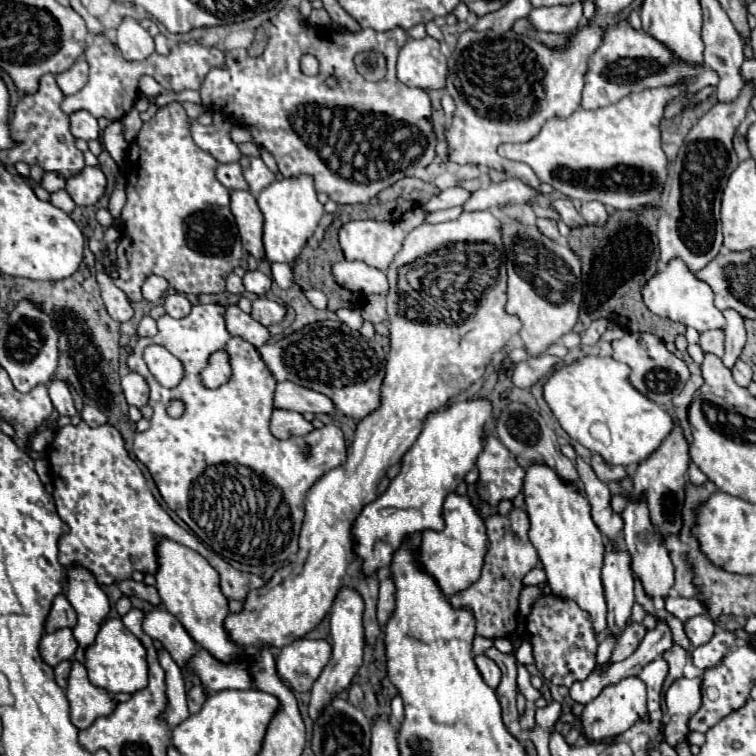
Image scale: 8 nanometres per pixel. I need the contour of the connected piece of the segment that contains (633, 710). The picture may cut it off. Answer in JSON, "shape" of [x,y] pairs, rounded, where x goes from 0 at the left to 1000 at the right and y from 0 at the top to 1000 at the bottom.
{"shape":[[[829,896],[821,898],[819,903],[798,909],[798,914],[771,935],[769,943],[769,970],[776,978],[792,980],[798,975],[811,975],[821,972],[832,962],[837,962],[843,954],[856,954],[856,909],[845,896]]]}

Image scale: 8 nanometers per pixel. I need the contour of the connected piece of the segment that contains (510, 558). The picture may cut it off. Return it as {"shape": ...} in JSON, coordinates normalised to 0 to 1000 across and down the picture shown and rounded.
{"shape":[[[679,671],[671,681],[649,681],[644,684],[644,708],[647,708],[647,731],[642,737],[642,747],[636,763],[623,776],[604,782],[594,790],[599,803],[623,803],[631,819],[631,840],[657,845],[676,843],[684,829],[684,806],[687,806],[687,784],[692,779],[692,763],[710,747],[710,726],[700,716],[700,684],[689,671]]]}

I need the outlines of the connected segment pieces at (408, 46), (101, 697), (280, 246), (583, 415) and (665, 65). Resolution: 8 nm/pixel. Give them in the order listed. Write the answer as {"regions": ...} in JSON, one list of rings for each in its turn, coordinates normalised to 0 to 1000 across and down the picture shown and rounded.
{"regions":[[[[573,49],[541,52],[525,73],[525,104],[538,115],[586,118],[591,78]]],[[[94,874],[94,890],[91,890],[91,903],[86,911],[86,919],[94,933],[94,956],[102,964],[115,964],[123,951],[136,948],[152,938],[152,930],[147,919],[131,909],[126,909],[115,898],[112,880],[104,874]]],[[[396,231],[390,237],[372,237],[351,247],[340,261],[343,276],[348,282],[348,329],[356,348],[382,348],[388,351],[403,327],[406,316],[417,308],[425,287],[427,271],[419,266],[419,253],[409,231]]],[[[774,472],[753,485],[745,485],[729,496],[729,501],[721,507],[718,520],[721,530],[729,538],[734,554],[745,565],[745,570],[766,583],[771,591],[776,591],[782,599],[792,599],[803,612],[808,615],[843,615],[853,610],[874,586],[877,581],[890,570],[890,549],[880,536],[864,533],[843,517],[832,504],[835,488],[808,472]]],[[[816,30],[803,38],[795,62],[779,78],[779,94],[774,99],[771,118],[771,144],[792,144],[808,136],[816,136],[832,123],[843,123],[861,115],[888,112],[896,107],[919,107],[925,99],[925,89],[901,83],[890,75],[890,70],[858,49],[853,41],[840,41],[832,30]]]]}

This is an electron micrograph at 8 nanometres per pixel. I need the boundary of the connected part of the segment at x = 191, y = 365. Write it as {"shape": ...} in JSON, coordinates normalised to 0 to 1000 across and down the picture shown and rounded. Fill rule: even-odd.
{"shape":[[[258,403],[255,411],[242,422],[229,422],[216,417],[208,425],[208,443],[184,448],[176,467],[168,475],[168,485],[194,504],[200,515],[197,536],[202,538],[202,552],[197,557],[197,567],[192,573],[179,573],[176,599],[179,604],[197,620],[216,663],[226,676],[231,676],[250,700],[300,742],[324,745],[324,747],[358,747],[374,745],[393,731],[393,713],[401,692],[401,663],[411,642],[440,618],[456,612],[456,583],[454,573],[443,562],[430,562],[427,567],[417,567],[401,578],[382,578],[382,581],[364,581],[356,573],[356,552],[361,544],[361,517],[364,517],[364,499],[348,480],[343,464],[313,446],[306,446],[298,433],[298,406],[292,403]],[[290,454],[306,470],[308,496],[303,507],[290,515],[271,515],[263,504],[266,488],[274,483],[274,475],[282,464],[290,462]],[[194,456],[216,456],[221,459],[245,485],[245,499],[239,509],[231,515],[213,512],[202,496],[197,493],[189,478],[189,462]],[[226,528],[239,528],[245,533],[245,546],[237,554],[229,554],[218,546]],[[401,589],[411,591],[411,604],[398,602]]]}

